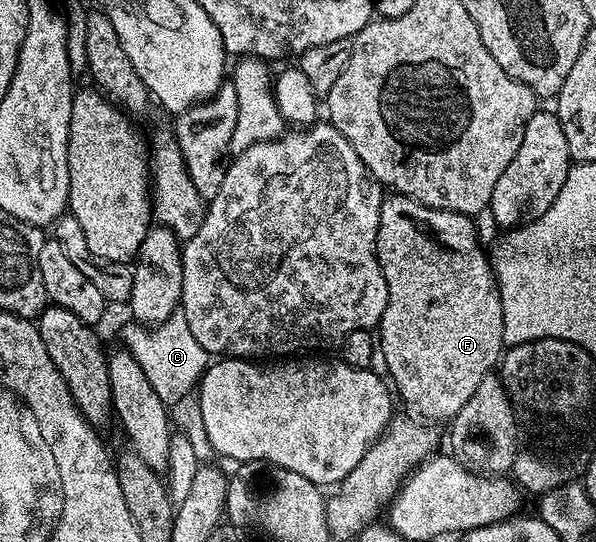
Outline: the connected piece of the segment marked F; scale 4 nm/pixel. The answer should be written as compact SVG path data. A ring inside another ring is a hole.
M396 194L386 195L382 199L379 234L377 235L377 261L383 270L383 278L387 282L387 310L383 310L383 318L379 325L379 356L382 361L385 359L385 368L389 371L390 376L388 379L391 381L396 395L401 395L409 403L408 411L414 417L425 422L452 421L453 417L459 414L459 410L463 410L463 406L467 406L467 402L471 399L471 394L475 394L479 382L483 382L483 378L498 367L503 349L506 347L503 338L503 302L497 289L497 278L493 275L493 266L486 249L484 252L481 247L483 244L477 235L477 226L472 216L423 206L411 198Z

